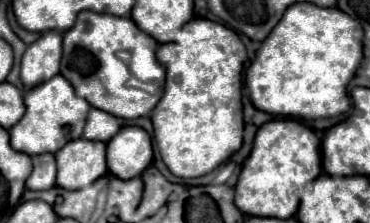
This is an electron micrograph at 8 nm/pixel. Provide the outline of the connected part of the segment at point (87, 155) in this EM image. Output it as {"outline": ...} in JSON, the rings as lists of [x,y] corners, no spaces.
{"outline":[[[73,139],[55,153],[57,159],[57,185],[79,189],[91,185],[107,173],[105,145],[101,141]]]}

